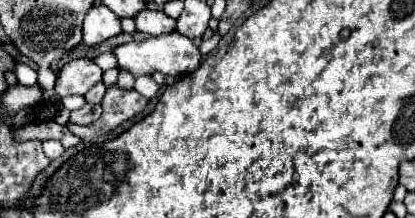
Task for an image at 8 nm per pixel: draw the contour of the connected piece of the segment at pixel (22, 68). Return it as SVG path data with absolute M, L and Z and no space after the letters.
M17 61L17 79L19 83L37 83L37 71Z

